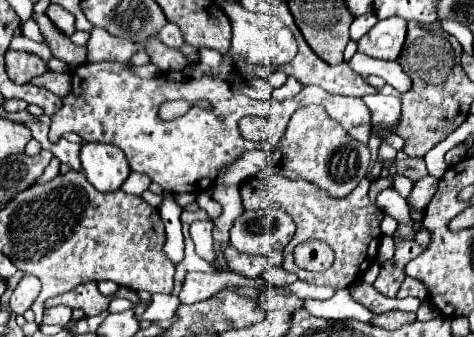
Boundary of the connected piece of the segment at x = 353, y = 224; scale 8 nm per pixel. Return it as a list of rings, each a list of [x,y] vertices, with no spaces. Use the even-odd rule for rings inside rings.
[[[269,176],[269,178],[249,178],[241,182],[241,196],[243,196],[243,206],[247,210],[257,210],[257,208],[279,208],[287,214],[297,224],[295,238],[287,248],[283,250],[283,268],[287,272],[295,272],[301,280],[309,284],[319,284],[319,286],[333,286],[333,288],[345,288],[353,284],[357,278],[365,274],[365,270],[375,262],[377,258],[377,248],[381,242],[381,230],[379,224],[383,220],[383,210],[377,208],[369,196],[369,178],[363,178],[359,186],[347,194],[345,198],[333,198],[319,186],[307,182],[307,180],[287,180],[283,176]],[[305,238],[317,238],[327,242],[333,252],[335,252],[335,262],[329,270],[325,272],[305,272],[295,266],[293,262],[293,248],[299,242],[305,242]]]

